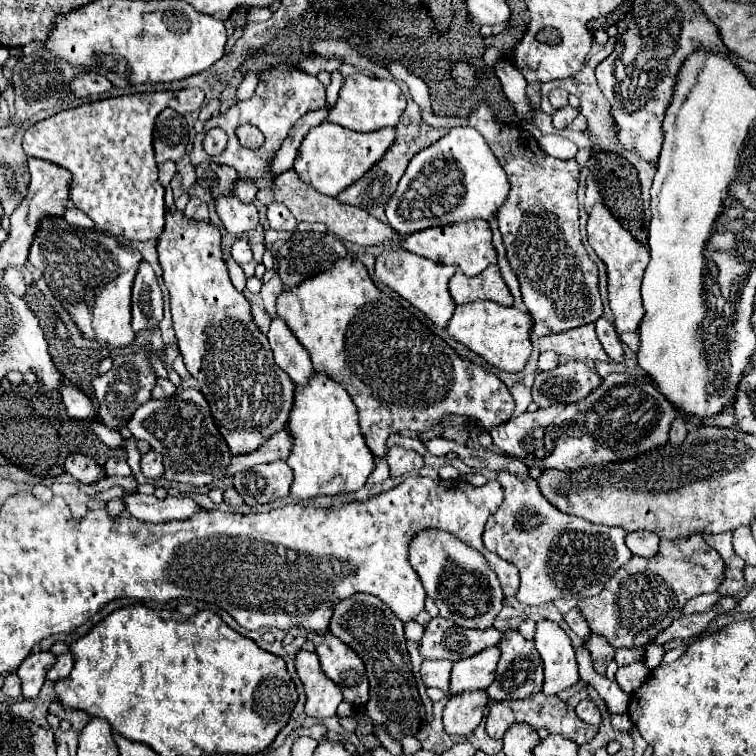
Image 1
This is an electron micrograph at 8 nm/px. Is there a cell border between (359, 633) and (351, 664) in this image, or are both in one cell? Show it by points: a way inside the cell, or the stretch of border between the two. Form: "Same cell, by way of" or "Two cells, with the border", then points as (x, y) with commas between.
Two cells, with the border (329, 631), (336, 638), (342, 640), (344, 644), (350, 646), (364, 661), (370, 689), (368, 703), (363, 710)

